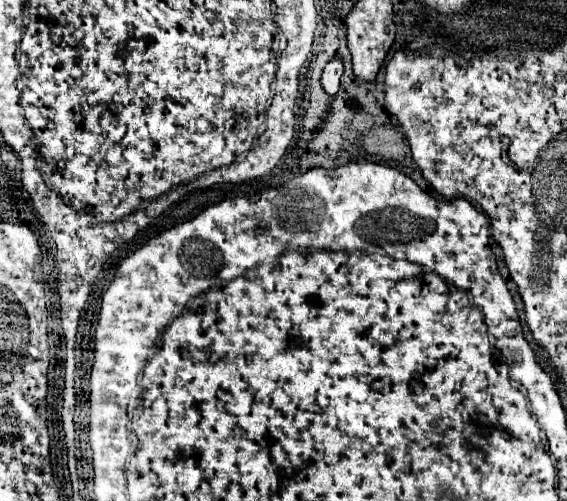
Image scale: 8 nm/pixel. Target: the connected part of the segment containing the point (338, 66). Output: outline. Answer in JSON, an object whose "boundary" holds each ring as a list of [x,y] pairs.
{"boundary":[[[336,58],[326,64],[326,68],[324,68],[324,72],[322,72],[322,88],[324,88],[326,94],[334,96],[334,94],[338,92],[342,72],[344,72],[344,66],[342,66],[342,62],[336,60]]]}

